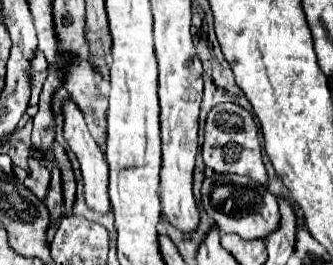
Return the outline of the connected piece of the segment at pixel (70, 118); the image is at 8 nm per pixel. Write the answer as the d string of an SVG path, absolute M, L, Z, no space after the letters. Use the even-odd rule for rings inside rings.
M67 98L63 102L63 136L69 144L69 148L73 150L73 154L77 156L79 160L79 166L81 166L81 174L83 174L83 186L85 186L85 202L91 210L99 212L99 214L107 214L111 210L111 204L109 204L109 192L107 192L107 176L109 176L109 168L107 168L107 160L105 160L105 154L101 152L99 144L95 142L95 138L91 136L89 128L87 128L87 122L83 118L83 112L77 108L77 104Z

